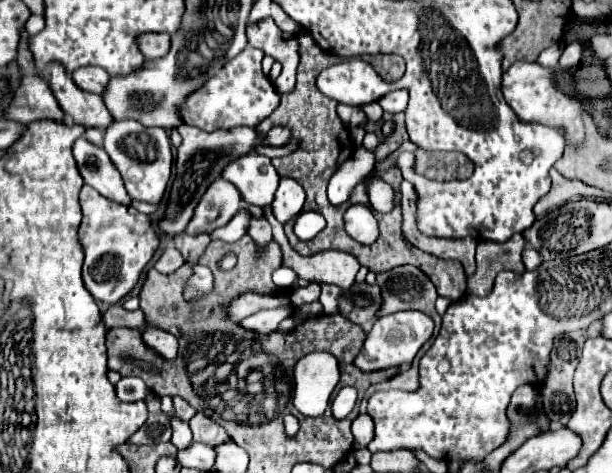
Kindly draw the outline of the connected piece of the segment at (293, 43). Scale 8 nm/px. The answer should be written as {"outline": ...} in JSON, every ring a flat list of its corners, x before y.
{"outline":[[265,19,261,23,247,27,247,39,251,47,265,51,275,61,279,61,282,70,275,80,279,93,287,93,295,87,295,69,299,63,299,43,295,35,281,31,273,19]]}

